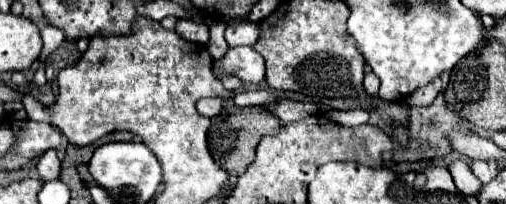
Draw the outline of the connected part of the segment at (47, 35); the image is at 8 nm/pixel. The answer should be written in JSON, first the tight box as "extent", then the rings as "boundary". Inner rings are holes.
{"extent":[39,25,65,62],"boundary":[[[47,25],[45,29],[41,30],[41,37],[43,40],[43,48],[39,60],[45,62],[47,57],[60,47],[65,36],[63,30],[58,27]]]}

